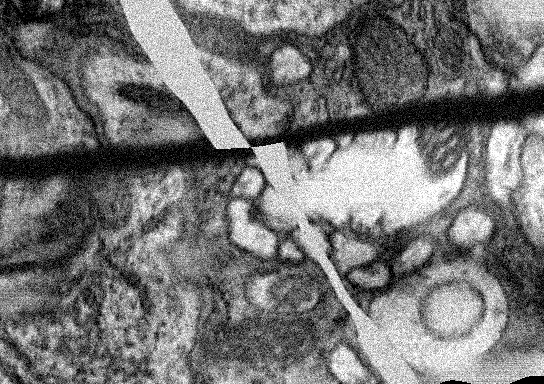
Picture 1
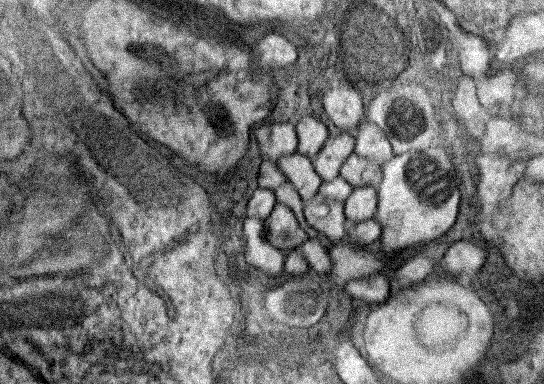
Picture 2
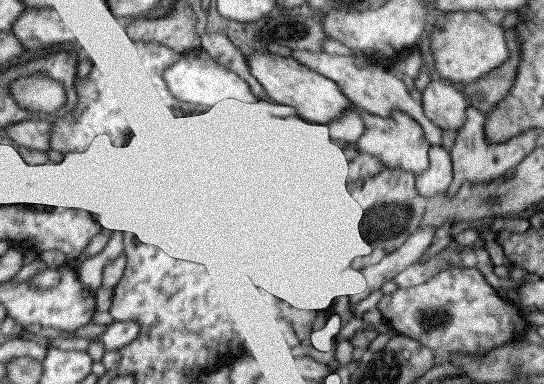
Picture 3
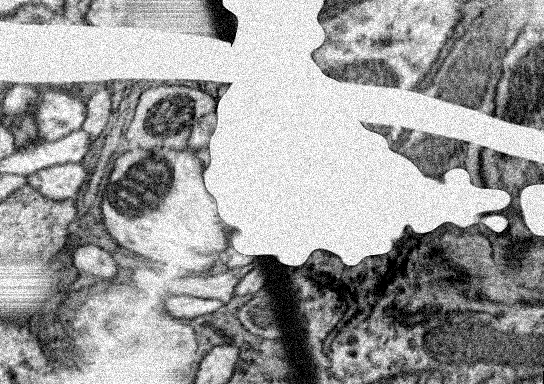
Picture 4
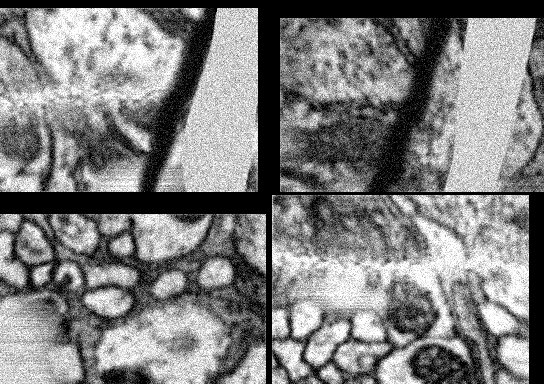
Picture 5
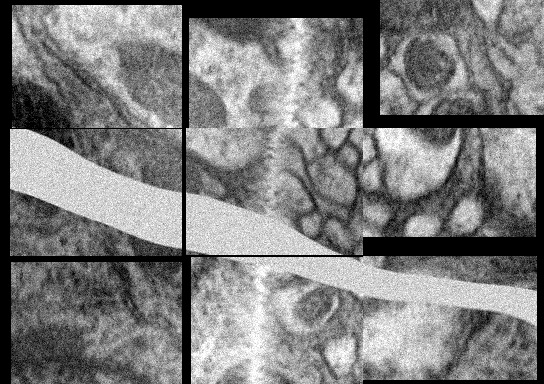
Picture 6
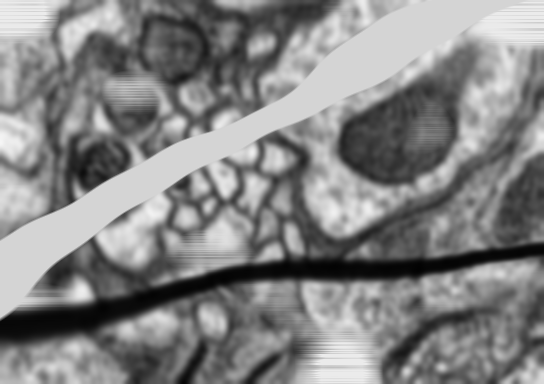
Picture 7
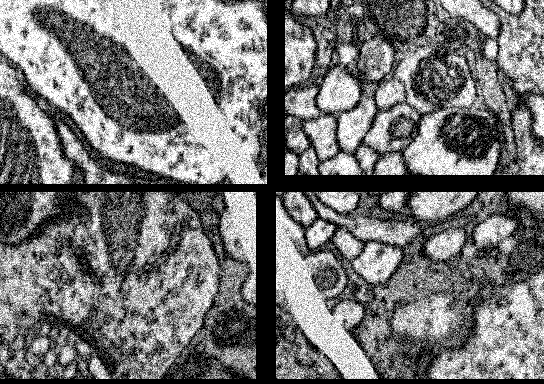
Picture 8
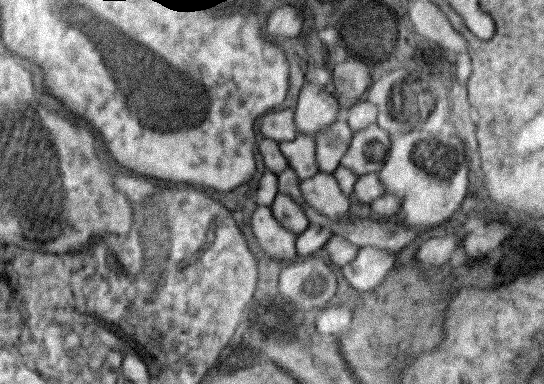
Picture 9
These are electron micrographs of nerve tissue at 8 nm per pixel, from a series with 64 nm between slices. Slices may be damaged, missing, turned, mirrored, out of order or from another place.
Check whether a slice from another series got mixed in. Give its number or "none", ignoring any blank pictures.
3

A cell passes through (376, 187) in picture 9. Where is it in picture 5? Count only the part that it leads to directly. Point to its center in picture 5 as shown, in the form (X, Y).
(115, 220)

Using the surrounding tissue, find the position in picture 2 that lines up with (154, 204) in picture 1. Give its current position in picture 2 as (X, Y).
(174, 226)

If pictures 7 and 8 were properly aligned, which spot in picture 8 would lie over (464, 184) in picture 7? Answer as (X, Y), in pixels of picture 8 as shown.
(74, 131)

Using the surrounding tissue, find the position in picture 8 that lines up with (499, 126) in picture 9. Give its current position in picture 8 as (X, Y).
(532, 99)

